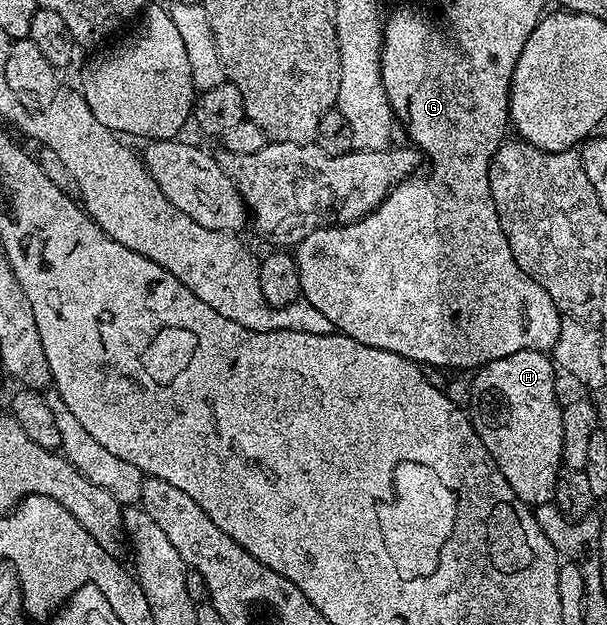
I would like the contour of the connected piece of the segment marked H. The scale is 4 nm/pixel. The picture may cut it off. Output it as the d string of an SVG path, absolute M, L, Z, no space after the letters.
M525 349L504 359L489 361L473 374L474 382L470 385L468 412L476 435L480 435L484 447L488 447L492 459L496 459L504 479L508 479L508 487L512 487L519 499L531 507L553 502L558 474L563 468L562 405L554 390L554 373L556 366L543 350Z

